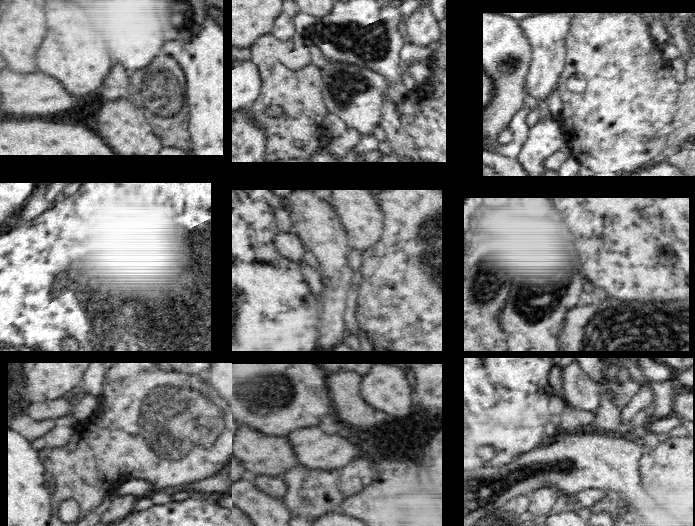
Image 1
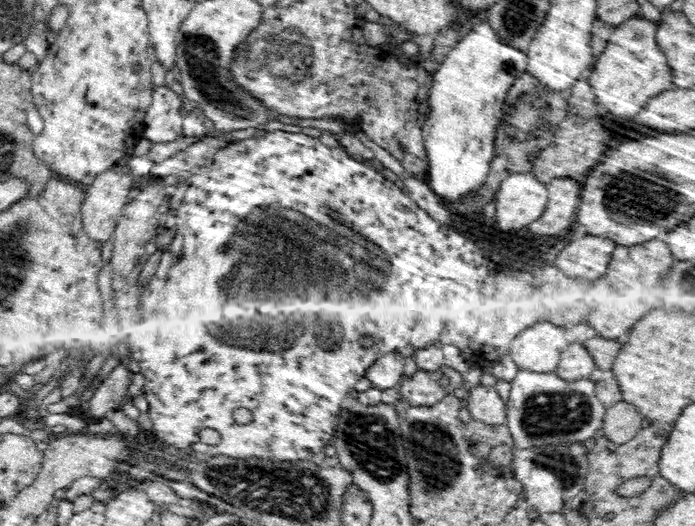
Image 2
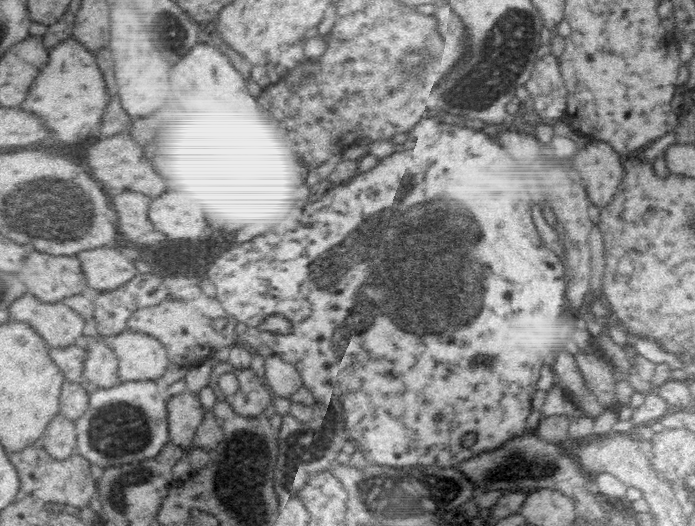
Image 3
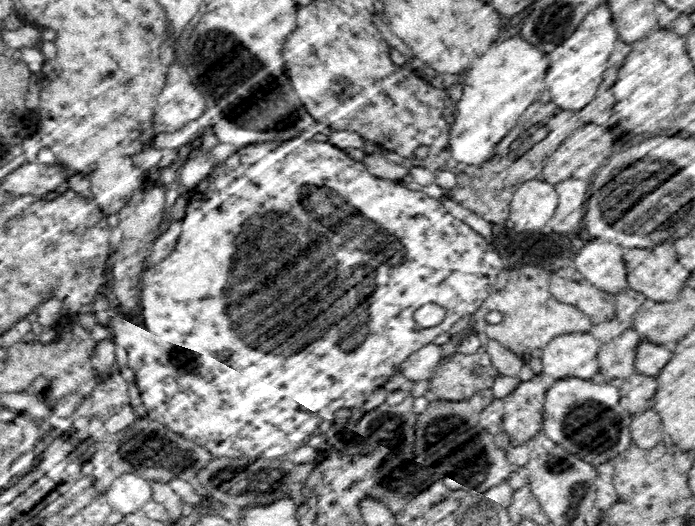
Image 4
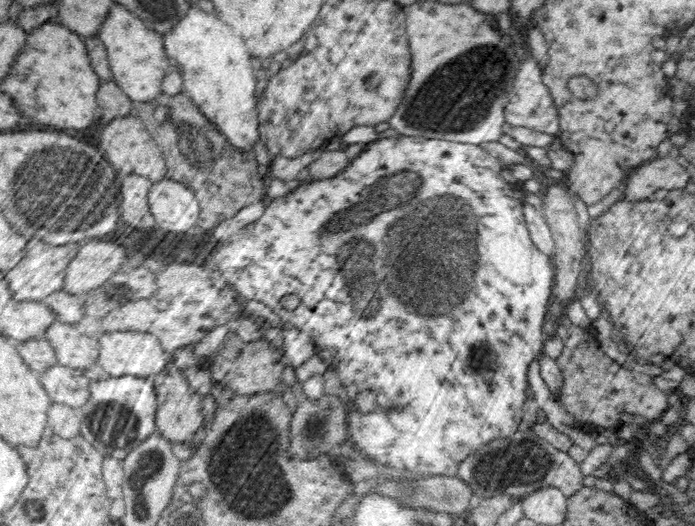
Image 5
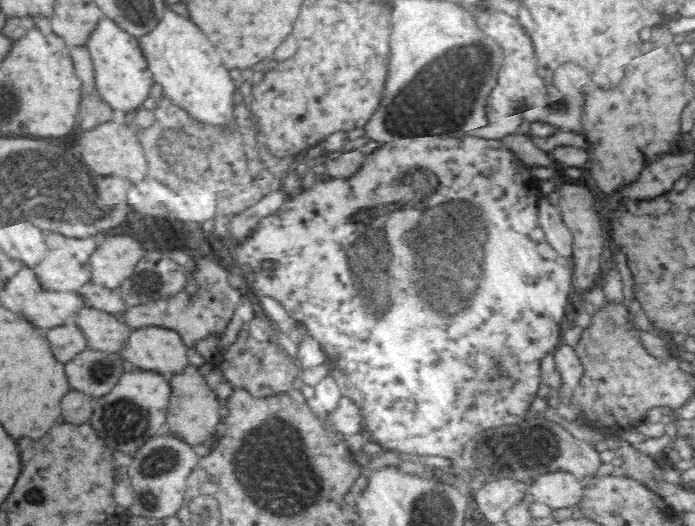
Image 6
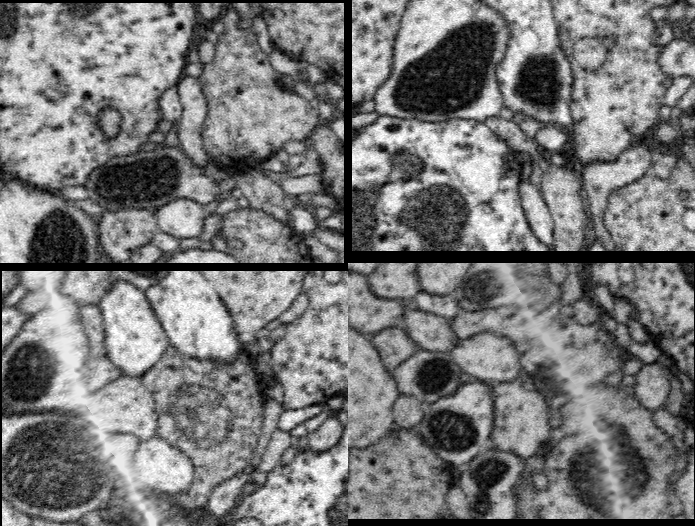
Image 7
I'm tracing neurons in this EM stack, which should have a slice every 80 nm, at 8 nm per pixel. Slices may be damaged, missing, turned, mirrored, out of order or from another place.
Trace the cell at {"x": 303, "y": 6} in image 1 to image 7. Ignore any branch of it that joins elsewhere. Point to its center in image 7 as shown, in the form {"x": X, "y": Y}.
{"x": 430, "y": 333}

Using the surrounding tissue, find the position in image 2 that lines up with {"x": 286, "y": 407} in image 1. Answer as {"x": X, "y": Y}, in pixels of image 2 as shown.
{"x": 616, "y": 216}

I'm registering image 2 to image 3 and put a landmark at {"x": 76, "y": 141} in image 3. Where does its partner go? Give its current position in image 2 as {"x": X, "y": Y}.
{"x": 622, "y": 123}

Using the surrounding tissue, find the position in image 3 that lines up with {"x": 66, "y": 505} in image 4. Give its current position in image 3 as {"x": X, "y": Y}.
{"x": 618, "y": 512}

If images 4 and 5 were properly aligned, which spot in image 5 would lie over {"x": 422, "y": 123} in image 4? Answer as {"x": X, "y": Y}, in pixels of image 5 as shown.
{"x": 291, "y": 112}

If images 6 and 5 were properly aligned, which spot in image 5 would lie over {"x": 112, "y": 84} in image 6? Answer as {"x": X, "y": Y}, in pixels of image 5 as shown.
{"x": 126, "y": 77}

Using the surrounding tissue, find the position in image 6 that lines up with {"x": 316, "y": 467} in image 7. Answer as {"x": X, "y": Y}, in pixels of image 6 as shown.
{"x": 334, "y": 200}

